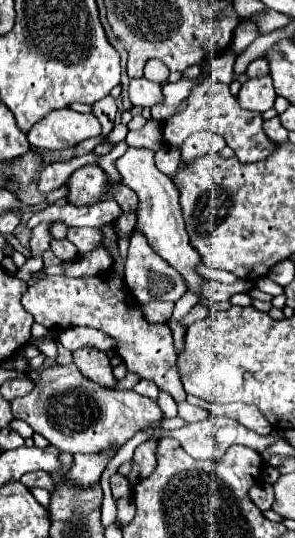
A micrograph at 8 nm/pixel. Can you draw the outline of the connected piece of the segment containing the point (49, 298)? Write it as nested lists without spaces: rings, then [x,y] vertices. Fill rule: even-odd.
[[[114,273],[78,279],[64,275],[43,276],[24,291],[22,305],[34,317],[34,321],[46,329],[86,325],[114,337],[118,343],[116,353],[122,357],[128,373],[136,373],[140,379],[156,383],[156,387],[170,393],[176,403],[184,401],[186,391],[180,383],[180,377],[176,375],[176,349],[170,327],[165,323],[146,323],[138,307],[130,307],[126,301],[118,299],[118,293],[122,291],[126,291],[126,283]]]

